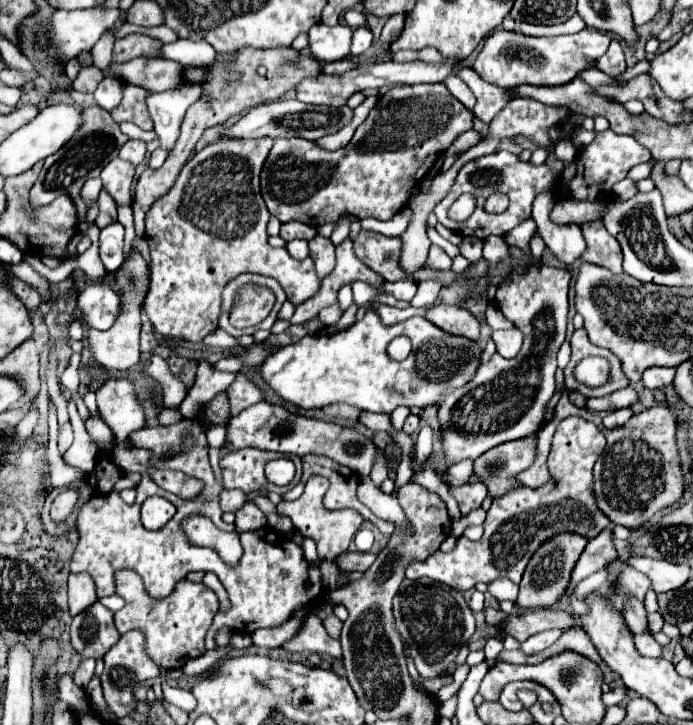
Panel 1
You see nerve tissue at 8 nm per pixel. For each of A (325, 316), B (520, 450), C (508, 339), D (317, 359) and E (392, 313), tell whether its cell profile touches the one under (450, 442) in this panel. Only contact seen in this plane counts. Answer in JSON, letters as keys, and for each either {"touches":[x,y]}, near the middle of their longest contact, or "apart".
{"A":"apart","B":{"touches":[503,443]},"C":{"touches":[520,348]},"D":{"touches":[463,385]},"E":"apart"}

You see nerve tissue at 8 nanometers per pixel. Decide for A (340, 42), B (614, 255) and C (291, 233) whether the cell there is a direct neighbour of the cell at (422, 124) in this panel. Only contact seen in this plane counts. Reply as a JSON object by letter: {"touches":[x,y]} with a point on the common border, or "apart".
{"A":"apart","B":"apart","C":{"touches":[300,221]}}

